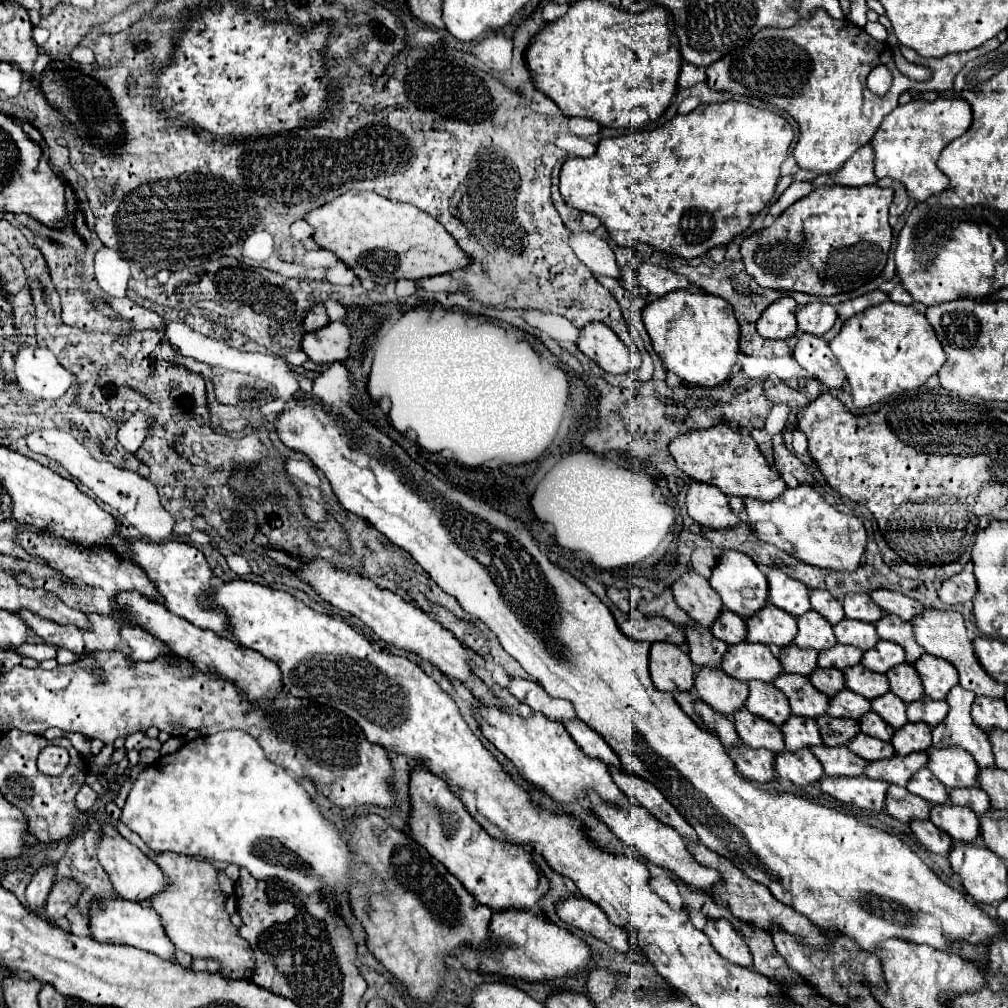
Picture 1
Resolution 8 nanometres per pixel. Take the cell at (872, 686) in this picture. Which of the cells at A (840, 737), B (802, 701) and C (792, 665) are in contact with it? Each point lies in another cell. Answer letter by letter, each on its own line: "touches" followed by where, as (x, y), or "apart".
A: apart
B: apart
C: apart

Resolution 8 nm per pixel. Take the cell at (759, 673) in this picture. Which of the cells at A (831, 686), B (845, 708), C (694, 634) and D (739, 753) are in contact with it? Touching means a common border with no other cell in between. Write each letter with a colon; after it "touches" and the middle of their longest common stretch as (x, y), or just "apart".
A: apart
B: apart
C: touches (723, 656)
D: apart

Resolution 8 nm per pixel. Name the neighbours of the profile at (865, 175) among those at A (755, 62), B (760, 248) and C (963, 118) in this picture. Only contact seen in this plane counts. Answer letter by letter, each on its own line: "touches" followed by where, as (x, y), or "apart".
A: touches (851, 156)
B: touches (855, 186)
C: touches (874, 160)

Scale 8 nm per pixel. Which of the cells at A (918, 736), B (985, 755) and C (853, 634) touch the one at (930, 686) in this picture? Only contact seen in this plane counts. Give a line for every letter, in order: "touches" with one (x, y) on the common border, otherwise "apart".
A: apart
B: touches (949, 690)
C: apart

